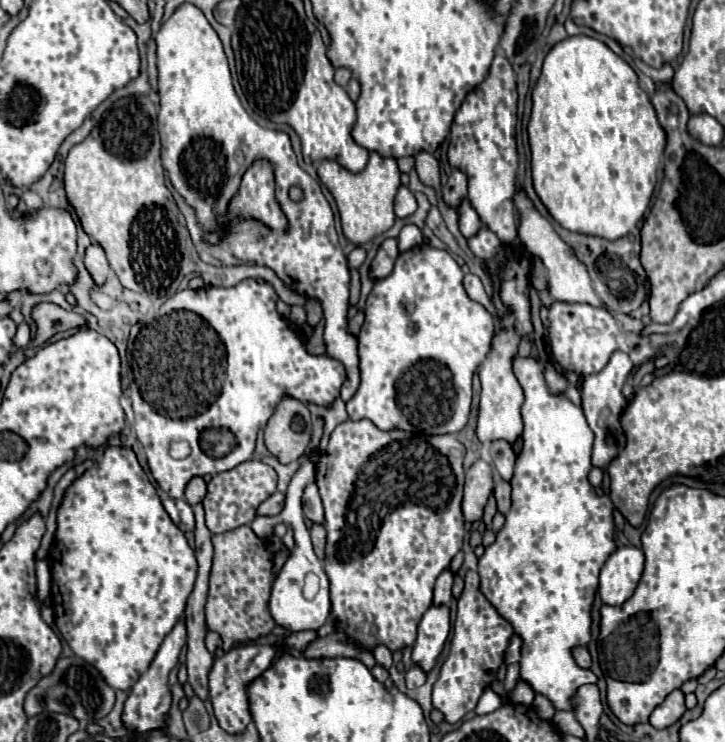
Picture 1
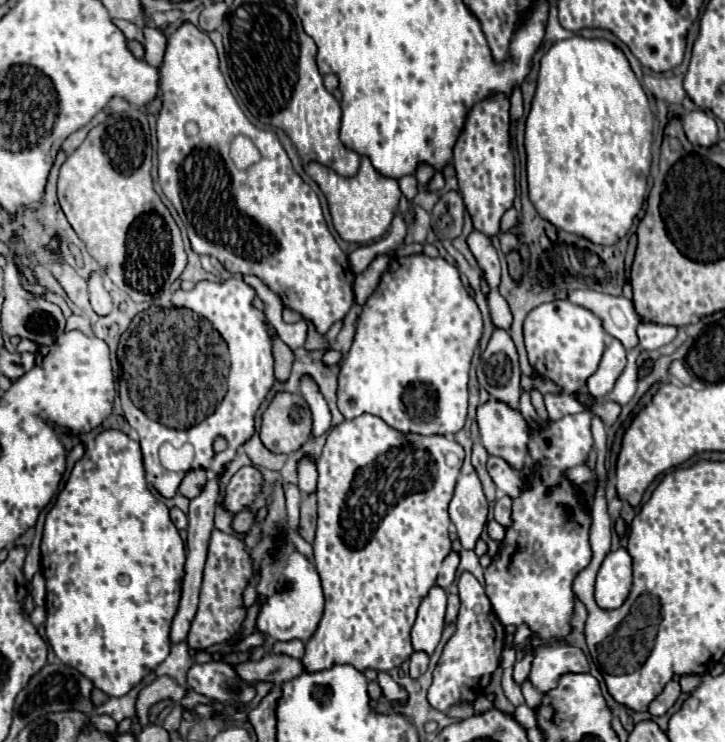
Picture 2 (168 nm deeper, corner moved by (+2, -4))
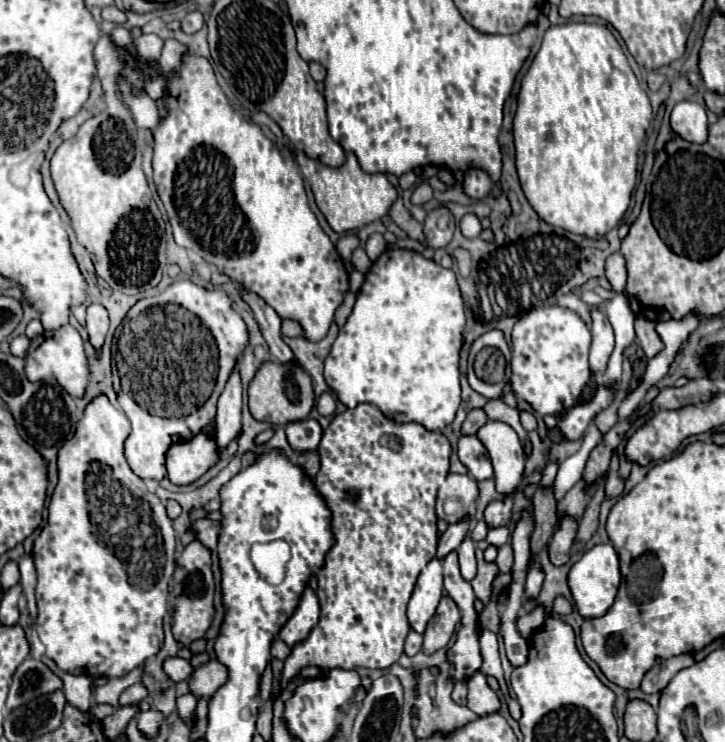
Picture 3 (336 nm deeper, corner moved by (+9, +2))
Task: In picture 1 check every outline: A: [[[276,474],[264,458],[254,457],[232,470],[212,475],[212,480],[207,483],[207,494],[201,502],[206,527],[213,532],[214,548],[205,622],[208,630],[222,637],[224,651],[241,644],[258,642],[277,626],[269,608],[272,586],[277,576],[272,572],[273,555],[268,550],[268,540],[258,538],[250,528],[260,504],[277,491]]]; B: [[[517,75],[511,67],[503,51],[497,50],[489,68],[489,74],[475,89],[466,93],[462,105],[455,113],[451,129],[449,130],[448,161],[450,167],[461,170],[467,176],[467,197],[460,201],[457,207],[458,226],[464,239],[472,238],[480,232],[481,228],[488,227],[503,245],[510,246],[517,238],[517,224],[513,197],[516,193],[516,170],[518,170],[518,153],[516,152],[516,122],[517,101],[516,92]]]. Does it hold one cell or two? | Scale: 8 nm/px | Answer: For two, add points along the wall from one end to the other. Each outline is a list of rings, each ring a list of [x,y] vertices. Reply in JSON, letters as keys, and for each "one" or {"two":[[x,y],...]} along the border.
{"A":{"two":[[249,525],[245,524],[232,530],[213,534]]},"B":{"two":[[468,197],[469,203],[485,226]]}}

